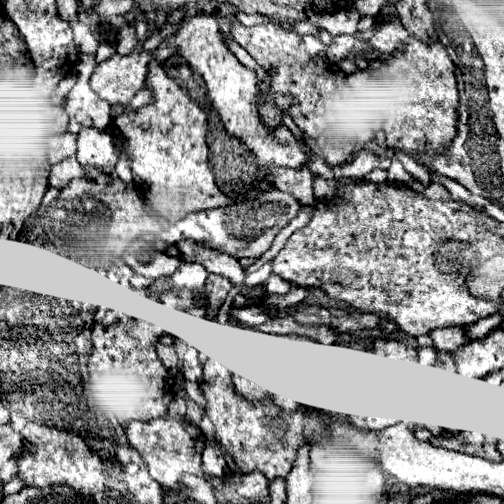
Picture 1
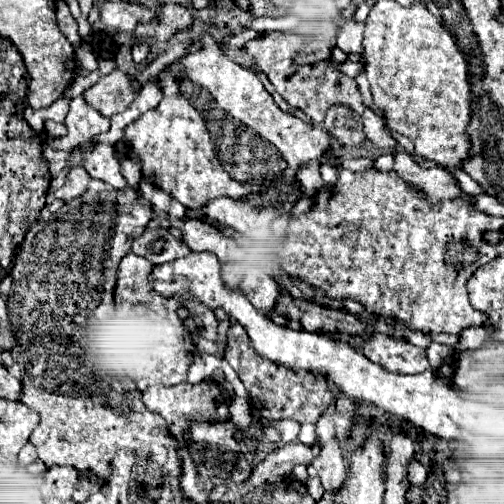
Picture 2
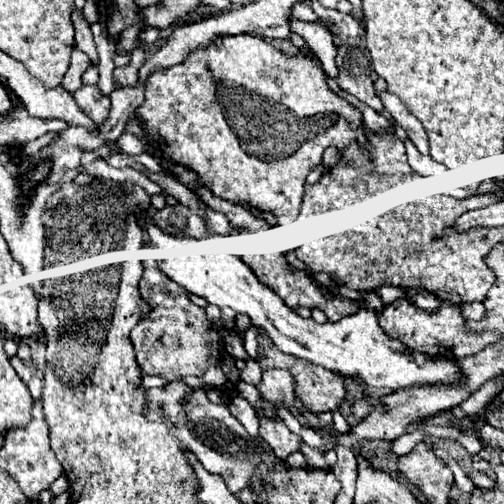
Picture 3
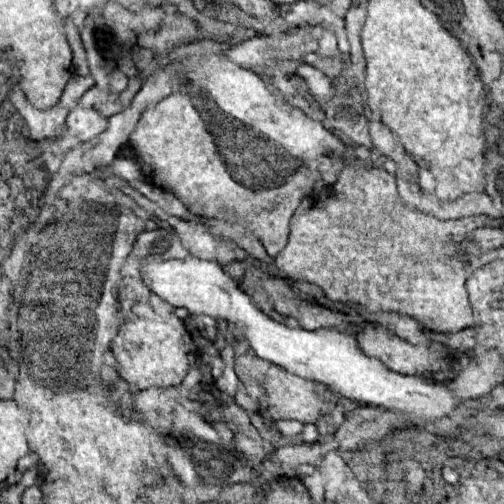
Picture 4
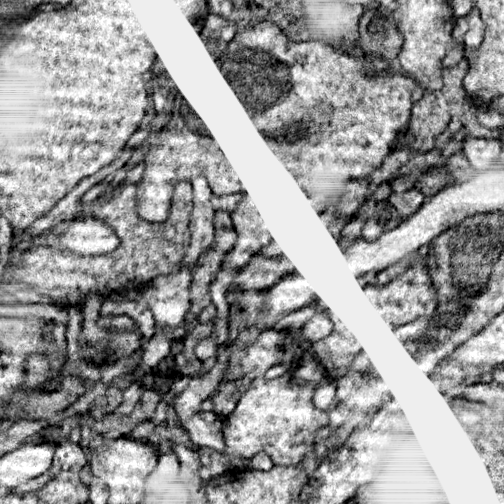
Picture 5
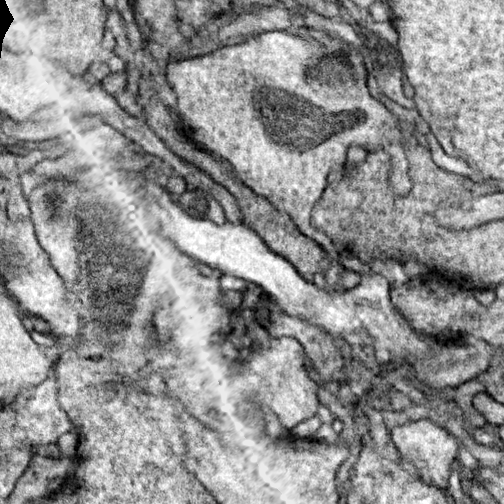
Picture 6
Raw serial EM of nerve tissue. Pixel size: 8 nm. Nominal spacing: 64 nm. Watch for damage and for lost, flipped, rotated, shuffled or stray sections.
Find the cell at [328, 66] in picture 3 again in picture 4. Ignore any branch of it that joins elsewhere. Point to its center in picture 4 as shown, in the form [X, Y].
[319, 84]

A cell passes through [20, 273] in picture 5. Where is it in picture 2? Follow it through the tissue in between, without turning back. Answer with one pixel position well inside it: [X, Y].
[371, 239]

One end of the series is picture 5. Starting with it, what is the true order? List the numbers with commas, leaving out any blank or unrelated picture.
5, 6, 3, 4, 2, 1

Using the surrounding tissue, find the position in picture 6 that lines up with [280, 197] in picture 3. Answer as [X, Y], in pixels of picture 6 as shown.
[302, 187]

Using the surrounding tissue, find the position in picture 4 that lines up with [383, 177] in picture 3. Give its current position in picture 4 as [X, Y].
[372, 211]

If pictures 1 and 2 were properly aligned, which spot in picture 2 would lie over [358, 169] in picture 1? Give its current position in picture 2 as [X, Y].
[364, 156]

